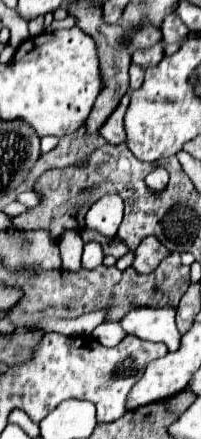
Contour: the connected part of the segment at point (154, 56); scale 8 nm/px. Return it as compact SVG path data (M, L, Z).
M164 41L148 47L148 49L138 49L134 55L132 55L132 63L136 63L138 67L146 69L150 65L156 65L160 63L160 59L164 57Z

